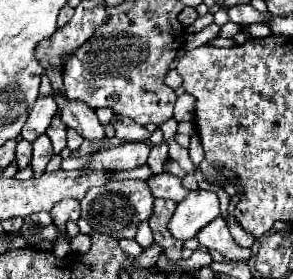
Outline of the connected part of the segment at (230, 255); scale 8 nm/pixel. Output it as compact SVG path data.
M217 217L209 225L205 225L197 233L197 239L203 247L217 249L227 261L247 261L251 257L251 249L243 249L243 247L235 245L223 217Z

